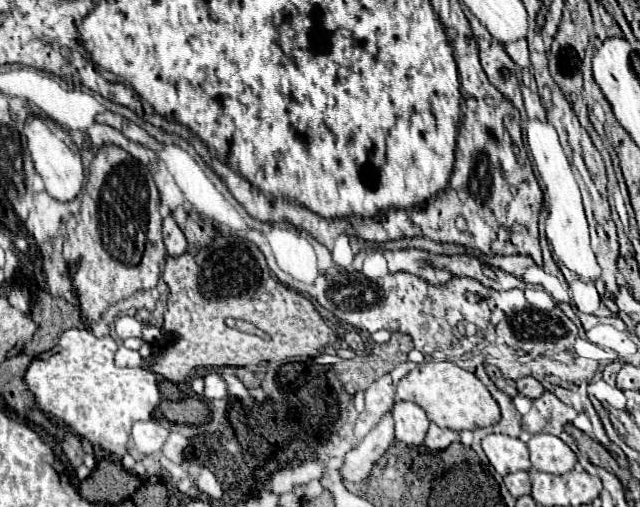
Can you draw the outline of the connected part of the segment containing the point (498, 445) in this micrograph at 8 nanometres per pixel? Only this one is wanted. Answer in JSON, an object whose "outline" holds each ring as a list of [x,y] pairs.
{"outline":[[[489,434],[483,438],[481,444],[491,466],[501,476],[531,468],[527,444],[523,444],[519,438],[511,438],[505,434]]]}

